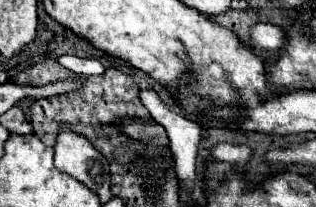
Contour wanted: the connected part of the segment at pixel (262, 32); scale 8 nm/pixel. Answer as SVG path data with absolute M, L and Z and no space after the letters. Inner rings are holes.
M256 24L250 46L256 50L280 50L286 44L286 32L276 24Z

